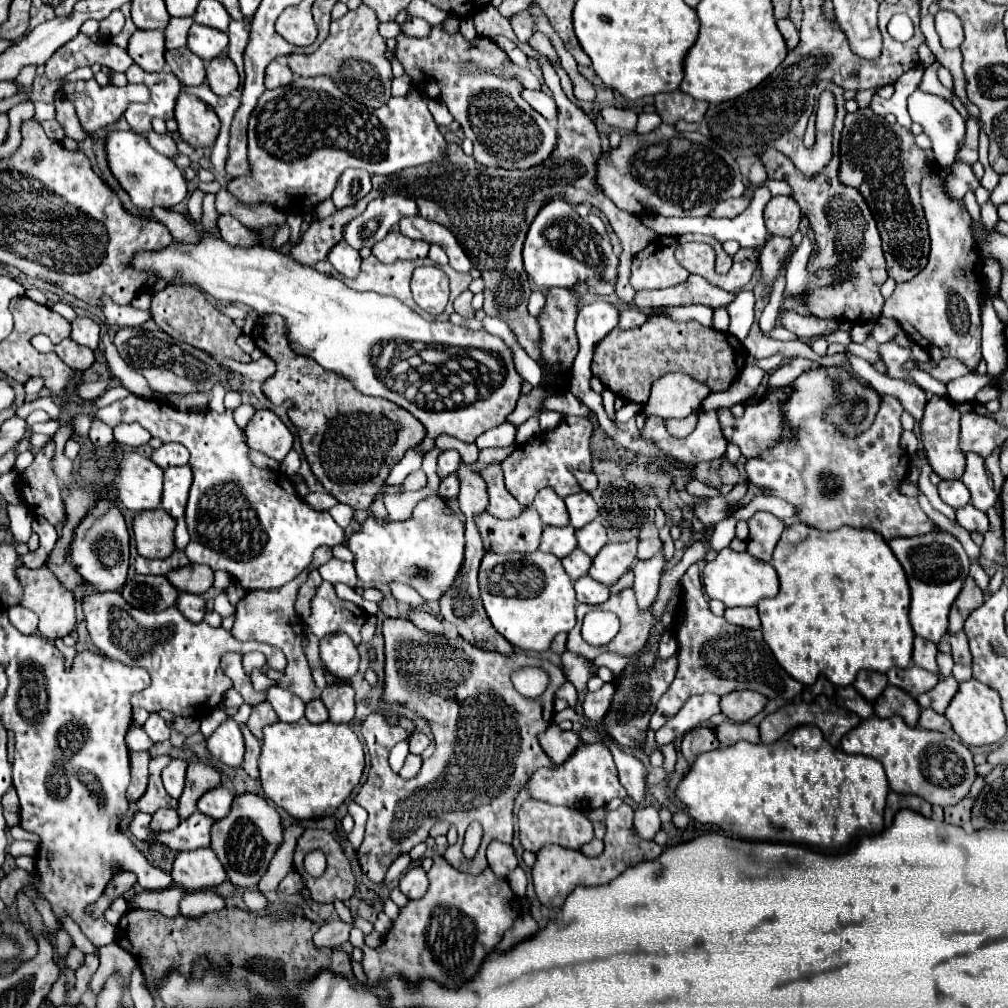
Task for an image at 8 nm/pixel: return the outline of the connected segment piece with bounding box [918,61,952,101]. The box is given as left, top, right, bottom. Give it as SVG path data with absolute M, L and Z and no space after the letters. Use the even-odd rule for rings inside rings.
M936 61L936 63L932 63L930 67L926 67L926 71L924 71L924 77L922 77L922 81L918 83L918 89L922 89L922 91L926 91L926 93L934 93L934 95L940 95L940 97L944 97L944 99L952 99L952 91L950 89L946 89L946 87L940 87L940 83L938 83L938 77L936 77L936 69L940 67L940 63Z

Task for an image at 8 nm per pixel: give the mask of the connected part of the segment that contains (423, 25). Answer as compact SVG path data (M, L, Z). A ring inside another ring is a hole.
M410 17L404 25L402 25L402 33L410 35L410 37L426 37L430 33L430 23L420 19L420 17Z

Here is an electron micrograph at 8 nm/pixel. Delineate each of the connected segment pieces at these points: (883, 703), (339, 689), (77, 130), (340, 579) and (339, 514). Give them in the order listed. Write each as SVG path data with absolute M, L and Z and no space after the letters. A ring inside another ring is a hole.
M888 685L884 689L884 693L874 701L874 713L878 717L900 715L906 721L906 725L916 727L918 717L920 717L920 705L906 691L898 689L894 685Z
M334 681L322 691L322 703L334 723L350 723L354 717L354 689L348 683Z
M62 91L54 93L54 105L56 105L56 119L64 127L66 137L70 137L74 141L82 141L86 137L86 133L84 133L84 129L78 123L74 105L66 99L66 95L62 95Z
M334 557L328 563L324 563L322 567L318 567L318 573L322 575L324 581L330 581L330 583L344 583L350 587L356 587L356 583L358 583L354 565L334 559Z
M338 503L336 507L332 507L330 509L330 515L334 517L334 521L340 525L340 527L348 527L350 525L350 521L352 521L352 515L354 515L354 509L350 509L348 505L342 505L342 503Z

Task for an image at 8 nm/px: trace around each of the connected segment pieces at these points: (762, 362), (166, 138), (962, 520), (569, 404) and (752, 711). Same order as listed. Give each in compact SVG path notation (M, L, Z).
M778 355L776 357L768 357L768 359L752 359L752 357L748 357L746 365L756 365L762 371L772 371L772 369L776 369L780 365L780 361L782 361L782 357L778 357Z
M148 131L148 133L146 133L146 139L148 139L150 145L152 145L156 151L160 151L162 155L166 155L166 157L170 157L170 159L174 159L174 157L178 155L178 147L176 147L176 143L174 143L174 139L172 139L170 135L158 135L156 131Z
M968 503L966 507L960 507L956 511L956 521L968 529L970 533L976 531L976 533L986 533L988 531L988 517L984 511L978 511L972 503Z
M570 391L560 393L560 395L548 395L542 401L540 411L558 411L560 415L584 415L584 417L590 415L590 409Z
M732 691L720 699L720 709L730 721L742 723L756 717L766 703L768 699L756 691Z

